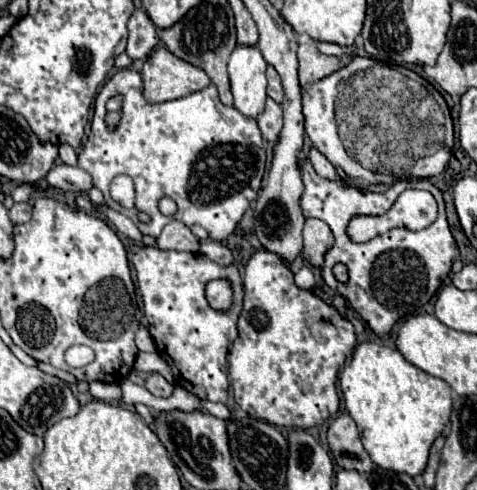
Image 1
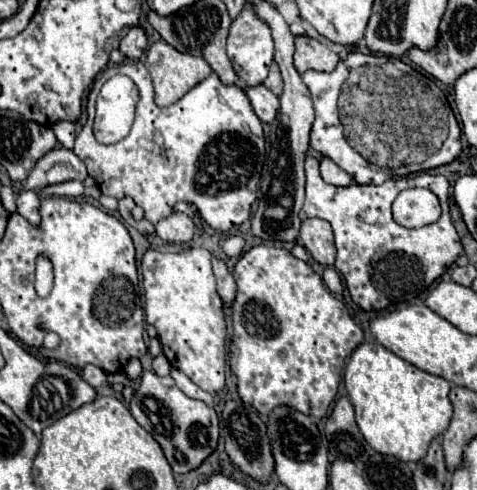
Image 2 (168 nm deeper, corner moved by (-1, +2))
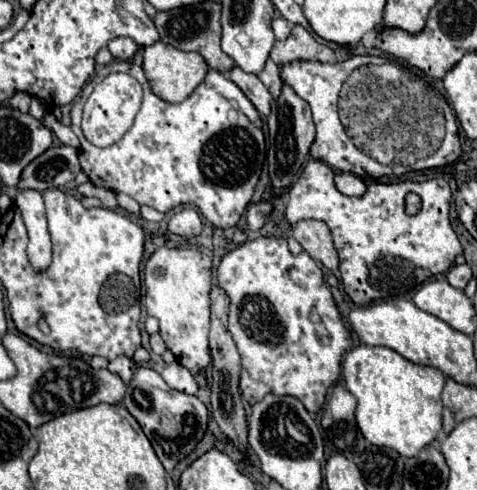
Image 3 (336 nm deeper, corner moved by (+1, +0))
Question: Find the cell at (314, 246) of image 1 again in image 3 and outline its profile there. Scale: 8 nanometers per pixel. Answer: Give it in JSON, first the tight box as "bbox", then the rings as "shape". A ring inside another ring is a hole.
{"bbox":[291,220,339,270],"shape":[[[301,220],[291,230],[293,238],[303,246],[303,250],[317,262],[321,262],[327,270],[337,270],[339,256],[333,246],[331,230],[321,220]]]}

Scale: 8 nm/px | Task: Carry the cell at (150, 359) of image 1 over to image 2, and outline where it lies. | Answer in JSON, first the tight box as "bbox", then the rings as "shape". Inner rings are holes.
{"bbox":[129,372,219,474],"shape":[[[143,372],[139,380],[139,388],[129,402],[133,418],[153,434],[153,438],[161,444],[167,462],[171,464],[175,474],[185,474],[201,466],[211,452],[217,448],[219,440],[219,418],[217,412],[201,400],[189,398],[181,392],[171,376],[157,376],[155,372]]]}

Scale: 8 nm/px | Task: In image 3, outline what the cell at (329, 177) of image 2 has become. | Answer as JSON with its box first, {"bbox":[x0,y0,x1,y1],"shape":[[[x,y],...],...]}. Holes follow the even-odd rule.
{"bbox":[335,174,367,198],"shape":[[[337,174],[335,184],[337,184],[337,188],[339,188],[341,194],[355,196],[355,198],[363,196],[365,188],[367,188],[367,182],[361,180],[361,178],[357,178],[357,176],[353,176],[353,174]]]}

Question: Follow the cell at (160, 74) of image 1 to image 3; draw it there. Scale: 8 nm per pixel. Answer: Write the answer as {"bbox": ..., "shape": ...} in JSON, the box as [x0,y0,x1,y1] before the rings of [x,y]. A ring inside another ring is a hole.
{"bbox":[143,42,207,102],"shape":[[[155,42],[143,52],[143,70],[153,94],[167,102],[183,102],[203,82],[207,74],[207,62],[199,52],[183,52],[165,42]]]}

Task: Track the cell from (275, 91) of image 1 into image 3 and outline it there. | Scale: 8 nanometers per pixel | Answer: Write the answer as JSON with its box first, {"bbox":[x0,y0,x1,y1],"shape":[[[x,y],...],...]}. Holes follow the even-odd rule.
{"bbox":[259,58,283,98],"shape":[[[271,58],[267,60],[263,72],[259,74],[259,80],[269,88],[269,92],[271,92],[273,98],[279,98],[281,88],[283,88],[283,80],[281,80],[281,76],[279,76],[279,66],[277,66]]]}

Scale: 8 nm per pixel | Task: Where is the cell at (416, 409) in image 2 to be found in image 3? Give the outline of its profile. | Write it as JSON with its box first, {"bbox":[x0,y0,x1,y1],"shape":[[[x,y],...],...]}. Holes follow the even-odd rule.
{"bbox":[343,346,445,456],"shape":[[[355,346],[349,350],[343,358],[343,380],[347,390],[357,398],[357,426],[363,432],[363,436],[373,446],[389,446],[397,450],[401,456],[417,456],[421,448],[431,444],[437,434],[441,432],[441,390],[445,384],[445,374],[439,368],[433,366],[419,366],[403,358],[391,348],[385,346]]]}

